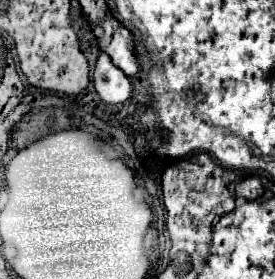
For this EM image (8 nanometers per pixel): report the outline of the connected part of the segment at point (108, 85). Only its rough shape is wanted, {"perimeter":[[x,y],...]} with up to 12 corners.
{"perimeter":[[100,54],[94,88],[106,104],[126,102],[130,78]]}

